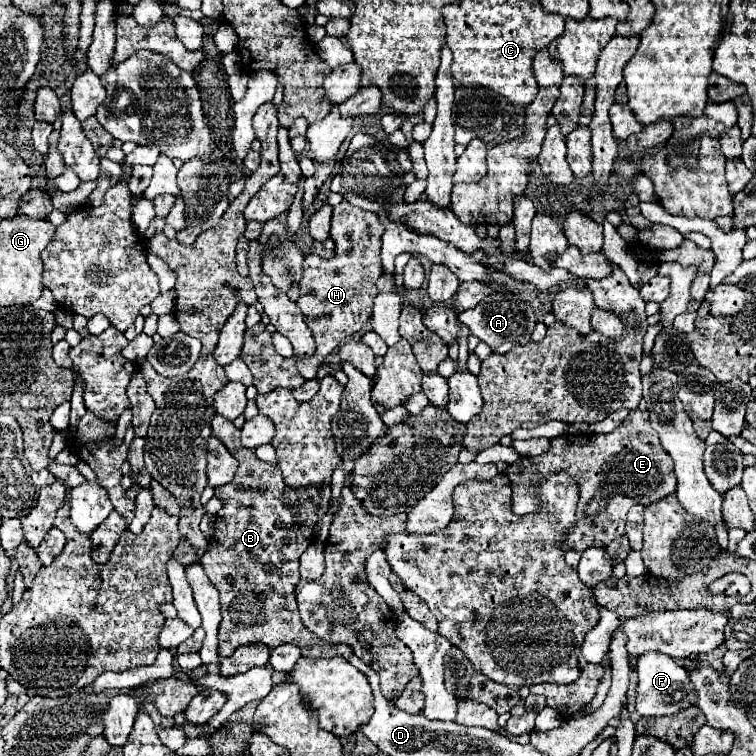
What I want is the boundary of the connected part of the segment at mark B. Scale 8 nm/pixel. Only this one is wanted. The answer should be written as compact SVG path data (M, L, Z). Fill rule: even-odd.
M215 415L211 421L213 435L231 451L231 455L239 461L239 469L235 479L227 485L215 487L215 497L223 501L223 507L215 515L215 533L209 539L209 547L201 559L201 565L213 585L219 589L221 595L221 627L219 627L219 651L221 657L231 655L237 647L249 643L265 643L267 647L277 647L283 643L293 643L301 647L305 657L345 657L353 655L349 645L331 645L311 631L305 629L301 623L297 601L295 601L295 585L299 581L299 557L311 545L313 531L311 527L319 521L319 517L327 511L331 499L331 487L285 487L281 479L281 469L269 463L263 463L255 457L255 449L247 449L241 445L239 435L241 431L221 415Z

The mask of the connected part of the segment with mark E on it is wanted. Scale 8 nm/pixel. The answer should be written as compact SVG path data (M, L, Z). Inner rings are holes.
M629 411L625 421L611 433L605 435L587 435L587 433L565 433L561 437L551 439L551 447L545 455L537 457L521 457L521 463L507 465L507 477L511 481L513 489L513 511L517 515L537 513L541 511L541 501L537 499L537 489L541 477L547 477L551 473L565 471L571 475L579 485L579 505L577 505L577 519L575 525L565 533L565 541L561 543L563 551L577 551L583 553L587 547L599 547L605 551L605 557L617 565L623 563L625 557L631 553L627 535L625 535L625 515L635 505L653 505L677 491L677 481L673 473L673 461L663 451L657 433L649 425L649 411Z

